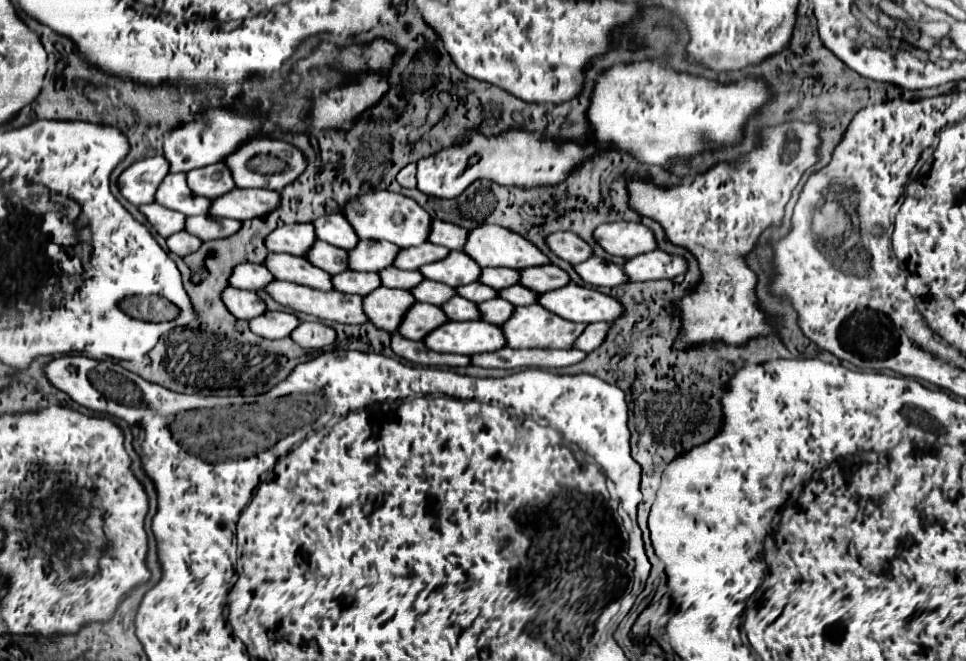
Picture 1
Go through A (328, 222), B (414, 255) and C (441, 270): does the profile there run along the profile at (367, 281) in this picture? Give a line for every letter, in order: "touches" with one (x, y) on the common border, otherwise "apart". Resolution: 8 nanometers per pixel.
A: apart
B: apart
C: apart

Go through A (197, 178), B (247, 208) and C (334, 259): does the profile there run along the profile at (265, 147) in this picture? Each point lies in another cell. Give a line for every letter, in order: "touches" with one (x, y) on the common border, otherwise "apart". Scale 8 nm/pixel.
A: touches (230, 173)
B: touches (257, 188)
C: apart

